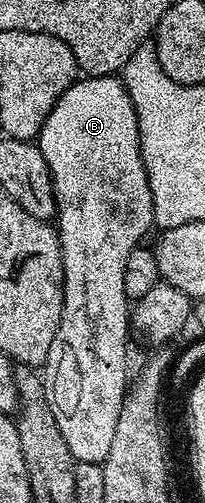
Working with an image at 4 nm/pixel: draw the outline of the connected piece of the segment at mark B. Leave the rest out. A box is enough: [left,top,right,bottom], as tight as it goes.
[36,76,155,462]

